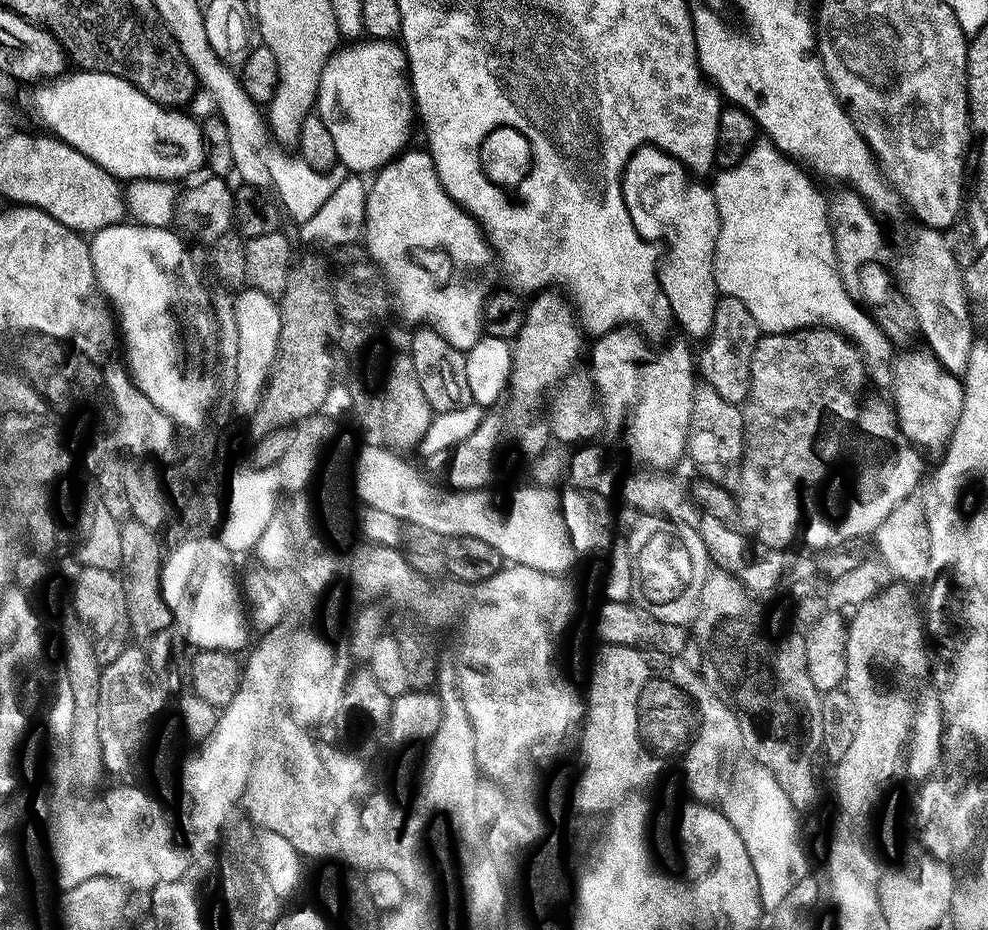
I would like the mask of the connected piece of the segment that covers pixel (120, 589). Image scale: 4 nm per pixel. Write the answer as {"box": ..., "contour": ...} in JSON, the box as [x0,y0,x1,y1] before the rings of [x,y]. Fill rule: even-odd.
{"box":[74,567,133,664],"contour":[[[83,567],[81,576],[74,581],[74,587],[76,587],[75,610],[85,624],[85,630],[92,639],[101,664],[114,662],[114,658],[118,658],[130,647],[130,641],[133,639],[125,581],[116,572]]]}

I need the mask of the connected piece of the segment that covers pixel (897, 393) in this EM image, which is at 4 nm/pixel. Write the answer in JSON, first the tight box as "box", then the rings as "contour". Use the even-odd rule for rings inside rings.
{"box":[890,350,964,454],"contour":[[[916,350],[901,351],[893,359],[890,403],[896,409],[899,435],[904,435],[909,445],[925,453],[940,454],[948,447],[948,442],[958,426],[958,418],[962,418],[964,385],[961,377],[947,372],[931,352],[912,351]]]}

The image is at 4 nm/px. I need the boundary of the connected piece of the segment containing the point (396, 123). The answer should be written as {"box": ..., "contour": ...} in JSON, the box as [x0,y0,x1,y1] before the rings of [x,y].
{"box":[315,39,414,174],"contour":[[[361,39],[353,48],[341,47],[328,59],[328,67],[322,70],[320,89],[316,95],[315,111],[330,132],[337,161],[352,174],[375,173],[394,156],[405,151],[408,131],[414,124],[414,108],[410,103],[408,60],[404,49],[392,40]]]}

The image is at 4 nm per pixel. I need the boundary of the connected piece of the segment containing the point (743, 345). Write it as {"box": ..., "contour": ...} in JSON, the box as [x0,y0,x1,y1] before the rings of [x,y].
{"box":[698,296,762,405],"contour":[[[720,296],[716,301],[714,322],[706,337],[705,346],[698,352],[698,372],[703,383],[714,386],[722,398],[743,405],[748,398],[750,386],[750,362],[754,354],[754,346],[762,333],[758,322],[750,314],[750,310],[738,298]]]}

